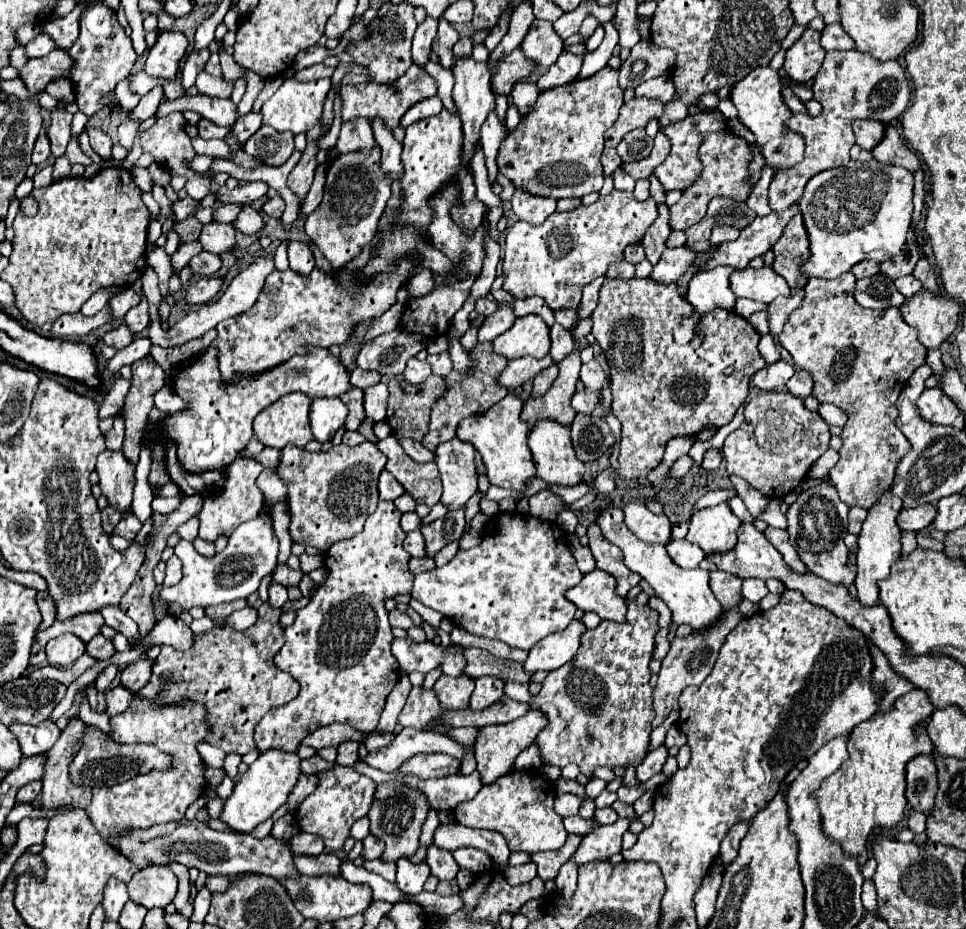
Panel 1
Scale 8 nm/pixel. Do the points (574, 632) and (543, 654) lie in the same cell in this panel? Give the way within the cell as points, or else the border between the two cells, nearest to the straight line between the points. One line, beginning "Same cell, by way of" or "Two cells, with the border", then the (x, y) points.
Same cell, by way of (561, 647)

